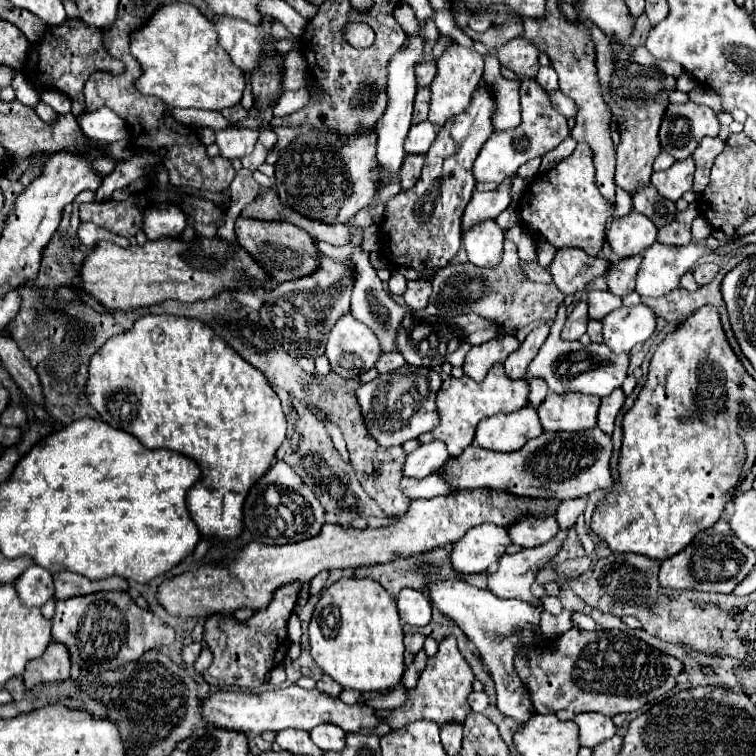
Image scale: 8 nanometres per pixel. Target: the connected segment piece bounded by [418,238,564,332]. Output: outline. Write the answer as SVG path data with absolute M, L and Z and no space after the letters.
M504 240L502 260L494 268L480 268L470 262L448 264L432 276L432 296L424 310L418 316L442 316L454 318L456 314L478 314L498 326L504 326L508 332L528 326L530 322L554 320L558 304L564 300L564 294L554 284L528 282L512 240Z

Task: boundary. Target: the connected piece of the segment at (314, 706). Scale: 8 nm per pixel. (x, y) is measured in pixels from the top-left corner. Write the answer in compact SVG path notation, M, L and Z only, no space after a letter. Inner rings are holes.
M296 684L288 688L276 688L276 690L266 690L260 694L248 692L248 690L222 690L218 694L212 694L204 704L202 704L202 716L208 722L214 722L220 728L228 730L240 730L246 734L260 734L264 730L286 730L286 728L298 728L298 730L312 730L318 724L330 722L340 726L346 732L358 732L358 730L368 730L376 728L384 720L376 716L376 710L372 710L368 704L344 704L340 698L332 698L328 694L322 694L320 690L304 690Z

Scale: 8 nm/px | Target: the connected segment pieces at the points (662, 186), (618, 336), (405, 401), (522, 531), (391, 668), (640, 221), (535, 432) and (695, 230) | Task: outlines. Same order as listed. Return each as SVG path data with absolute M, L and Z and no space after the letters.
M690 156L684 160L676 160L668 170L654 172L652 184L664 198L676 202L678 198L682 198L682 194L686 194L692 188L692 178L694 178L694 158Z
M646 304L620 306L602 320L604 344L614 352L630 352L632 346L646 342L656 330L656 314Z
M402 366L390 374L380 374L370 384L356 390L364 422L368 432L380 442L380 446L398 446L406 440L418 438L438 426L440 414L436 414L436 394L440 390L440 376L430 368Z
M554 516L548 518L520 518L520 522L508 526L508 534L514 544L522 548L532 548L546 544L558 532L558 522Z
M340 578L328 586L310 620L310 652L314 662L340 686L358 692L394 688L404 674L404 630L396 600L370 578Z
M630 212L612 222L606 232L606 240L620 258L628 258L652 246L656 232L658 228L652 224L652 220L648 220L644 214Z
M524 406L512 414L496 414L484 418L476 426L474 444L494 452L514 452L524 446L524 442L540 436L544 430L540 426L538 414L532 406Z
M698 216L694 222L692 222L692 242L706 242L712 234L712 226L708 226L708 222L704 222L702 216Z

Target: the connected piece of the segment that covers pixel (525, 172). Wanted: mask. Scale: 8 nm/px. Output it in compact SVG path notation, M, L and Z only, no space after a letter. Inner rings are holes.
M537 157L529 160L526 164L522 165L517 173L522 178L533 177L539 173L539 168L541 164L541 157Z

